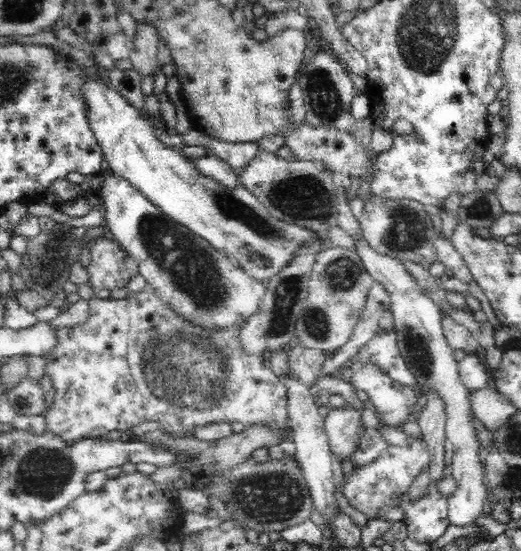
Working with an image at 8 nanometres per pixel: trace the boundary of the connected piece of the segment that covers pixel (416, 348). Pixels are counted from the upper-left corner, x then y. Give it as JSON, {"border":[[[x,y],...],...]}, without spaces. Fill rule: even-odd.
{"border":[[[366,238],[355,239],[356,254],[373,280],[381,283],[391,298],[391,313],[395,319],[395,333],[397,346],[405,359],[409,370],[417,377],[415,390],[420,394],[427,394],[428,390],[435,391],[445,403],[445,434],[453,449],[452,476],[456,480],[457,488],[448,497],[447,521],[455,526],[467,526],[475,522],[482,514],[483,504],[487,501],[485,485],[483,485],[481,460],[479,460],[479,439],[473,427],[474,411],[470,404],[470,391],[462,383],[458,362],[453,357],[453,348],[444,337],[442,328],[443,313],[433,300],[424,293],[424,288],[407,272],[400,261],[377,253]]]}

